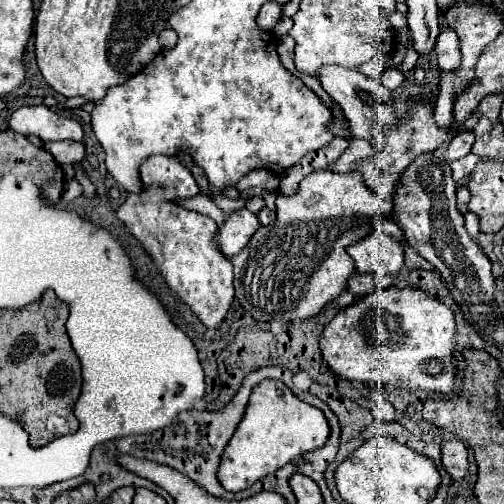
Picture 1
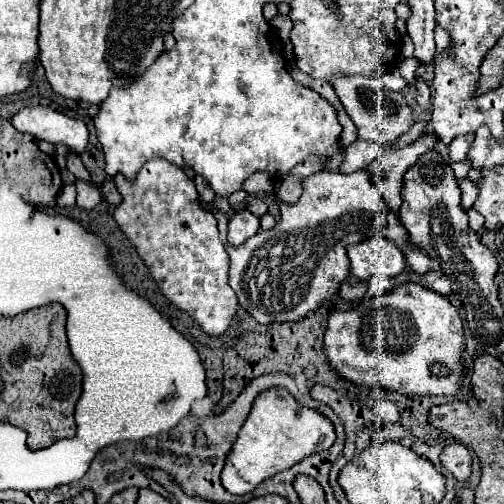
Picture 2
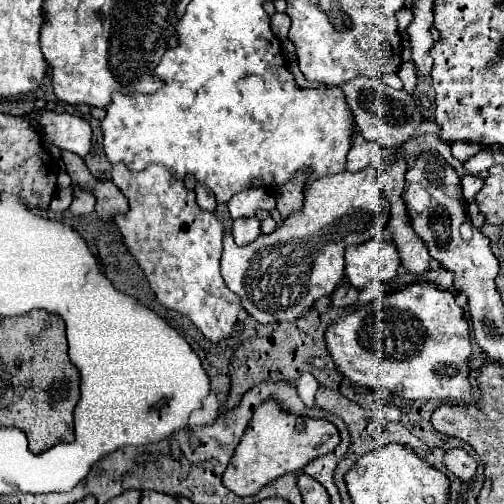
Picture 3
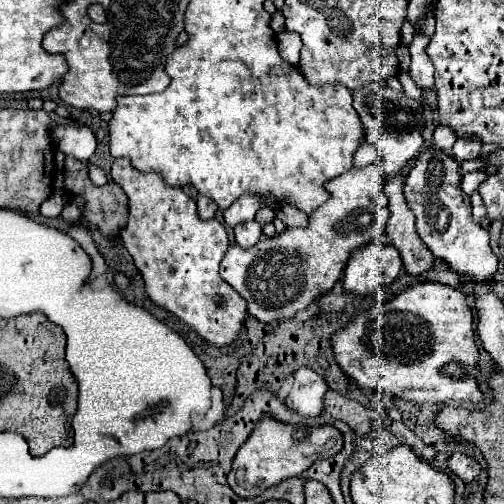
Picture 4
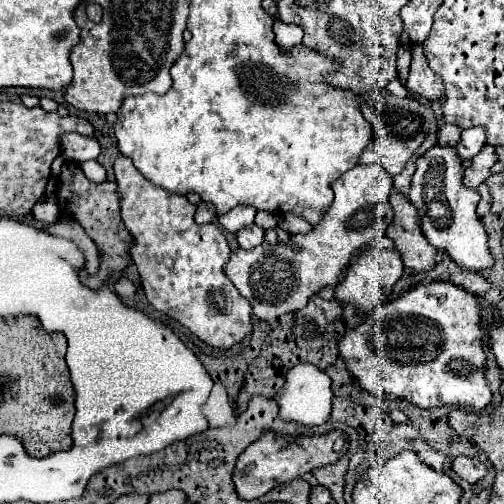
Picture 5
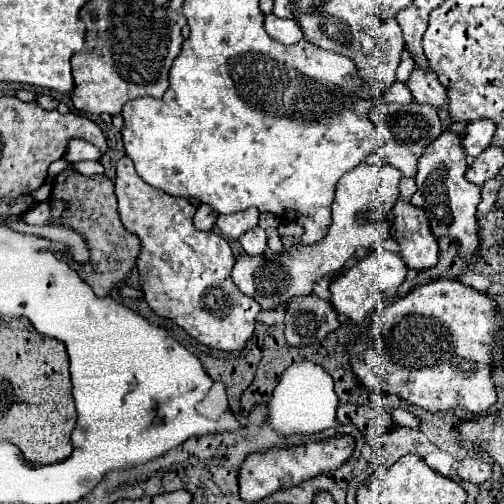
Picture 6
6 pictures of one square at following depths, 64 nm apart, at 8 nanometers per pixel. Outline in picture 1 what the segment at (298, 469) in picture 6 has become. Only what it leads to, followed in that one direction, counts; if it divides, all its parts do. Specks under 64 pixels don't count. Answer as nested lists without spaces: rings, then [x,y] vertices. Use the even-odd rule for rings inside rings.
[[[264,380],[252,390],[248,408],[244,410],[236,434],[222,452],[218,480],[230,492],[244,490],[256,480],[294,462],[304,452],[324,446],[328,436],[330,428],[326,416],[318,408],[294,396],[294,392],[282,380]]]

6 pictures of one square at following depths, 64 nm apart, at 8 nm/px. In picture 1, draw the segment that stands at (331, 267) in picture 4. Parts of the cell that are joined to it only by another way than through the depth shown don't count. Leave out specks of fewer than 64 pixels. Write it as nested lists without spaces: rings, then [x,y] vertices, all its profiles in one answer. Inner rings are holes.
[[[320,170],[306,176],[296,194],[276,198],[274,226],[260,226],[250,242],[232,258],[234,266],[234,290],[242,308],[252,314],[254,320],[306,320],[316,316],[330,300],[342,294],[348,278],[354,274],[354,260],[346,254],[346,246],[362,240],[382,226],[382,220],[392,212],[392,202],[376,196],[364,182],[360,172],[338,174],[332,170]]]

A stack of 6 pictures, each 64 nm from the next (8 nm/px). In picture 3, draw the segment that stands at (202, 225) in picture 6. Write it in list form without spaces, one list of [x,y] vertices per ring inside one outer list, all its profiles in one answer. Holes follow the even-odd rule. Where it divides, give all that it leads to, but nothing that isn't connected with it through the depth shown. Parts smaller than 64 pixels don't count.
[[[196,184],[196,196],[198,196],[198,204],[210,212],[214,212],[216,208],[216,200],[212,196],[212,192],[208,192],[208,188],[204,188],[202,184]]]

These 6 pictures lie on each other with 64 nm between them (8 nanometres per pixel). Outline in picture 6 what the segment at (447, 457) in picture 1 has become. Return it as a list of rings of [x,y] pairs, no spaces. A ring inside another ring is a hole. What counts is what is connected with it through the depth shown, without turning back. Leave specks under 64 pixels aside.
[[[466,458],[460,462],[460,466],[456,468],[458,476],[466,482],[472,482],[472,484],[482,484],[484,480],[488,480],[492,476],[492,470],[490,470],[490,464],[486,462],[480,462],[480,460],[474,460],[474,458]]]

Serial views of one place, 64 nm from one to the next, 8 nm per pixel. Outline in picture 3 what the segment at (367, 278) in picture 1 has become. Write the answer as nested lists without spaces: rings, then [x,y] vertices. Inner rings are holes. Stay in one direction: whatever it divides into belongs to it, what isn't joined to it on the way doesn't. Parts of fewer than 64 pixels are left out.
[[[344,282],[344,284],[338,286],[338,290],[332,294],[332,304],[338,306],[338,308],[352,306],[352,304],[358,300],[358,294],[360,294],[358,288],[352,288],[352,284]]]

